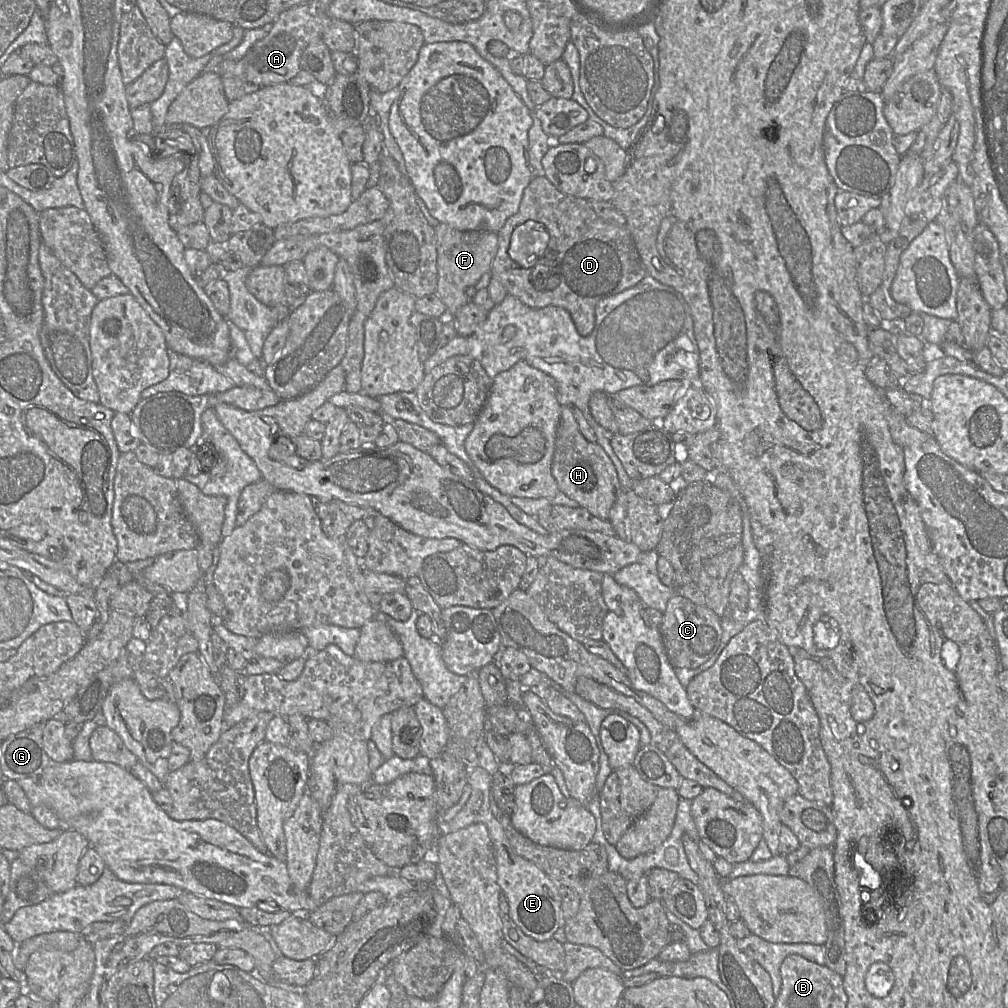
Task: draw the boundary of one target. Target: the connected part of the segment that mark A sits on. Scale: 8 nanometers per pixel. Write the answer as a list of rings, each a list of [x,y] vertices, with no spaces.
[[[303,4],[280,14],[269,27],[268,34],[256,42],[240,60],[226,60],[221,56],[212,58],[204,72],[216,72],[221,77],[237,77],[261,87],[288,83],[301,70],[302,53],[312,40],[322,38],[324,29],[330,23],[327,11],[318,11],[316,5]]]

